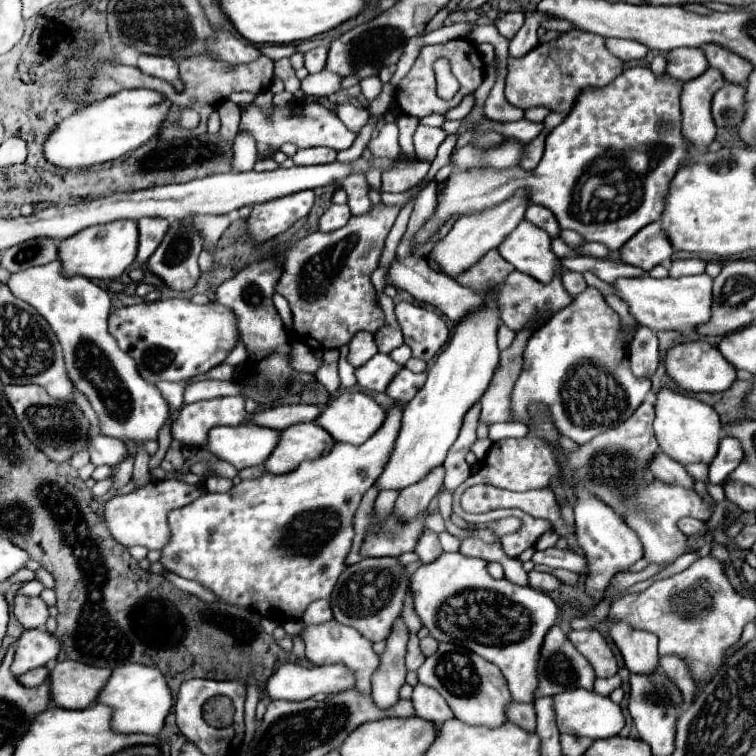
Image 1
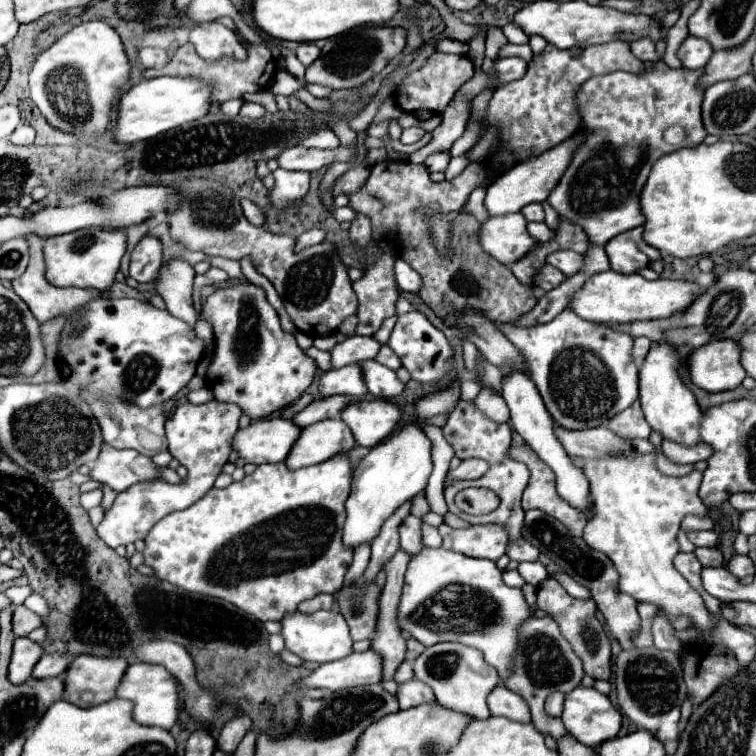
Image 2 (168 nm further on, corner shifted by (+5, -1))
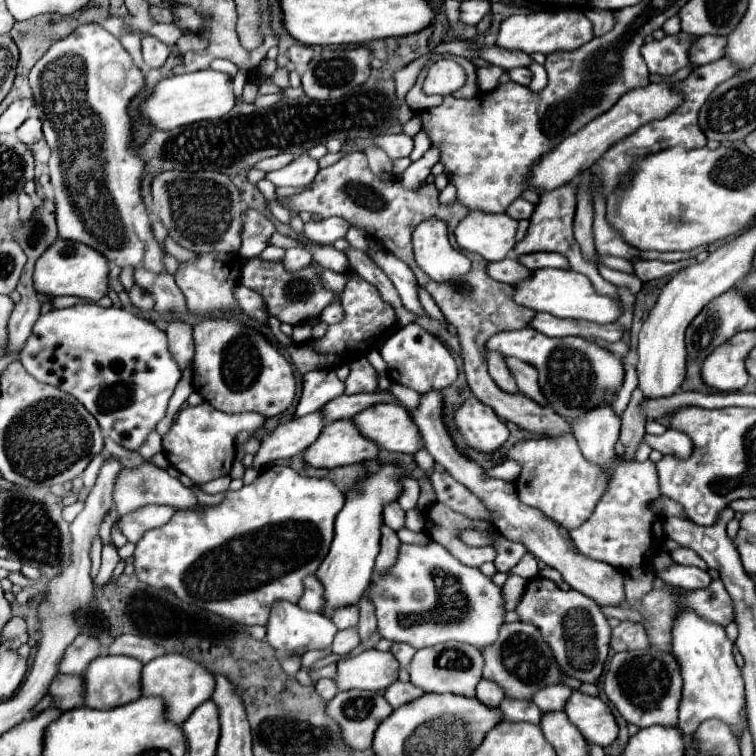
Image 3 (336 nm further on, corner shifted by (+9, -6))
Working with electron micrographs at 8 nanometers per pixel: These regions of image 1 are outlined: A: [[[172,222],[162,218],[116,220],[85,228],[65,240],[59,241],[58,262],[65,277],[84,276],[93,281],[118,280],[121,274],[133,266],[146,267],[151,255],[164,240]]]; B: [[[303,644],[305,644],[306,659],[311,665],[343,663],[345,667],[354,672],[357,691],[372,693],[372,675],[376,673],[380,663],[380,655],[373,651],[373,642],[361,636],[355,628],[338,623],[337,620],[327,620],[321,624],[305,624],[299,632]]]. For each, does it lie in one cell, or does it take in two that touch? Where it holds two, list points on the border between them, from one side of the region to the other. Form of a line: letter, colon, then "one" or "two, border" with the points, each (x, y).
A: two, border (137, 221), (138, 237), (136, 255), (134, 257), (135, 265)
B: one

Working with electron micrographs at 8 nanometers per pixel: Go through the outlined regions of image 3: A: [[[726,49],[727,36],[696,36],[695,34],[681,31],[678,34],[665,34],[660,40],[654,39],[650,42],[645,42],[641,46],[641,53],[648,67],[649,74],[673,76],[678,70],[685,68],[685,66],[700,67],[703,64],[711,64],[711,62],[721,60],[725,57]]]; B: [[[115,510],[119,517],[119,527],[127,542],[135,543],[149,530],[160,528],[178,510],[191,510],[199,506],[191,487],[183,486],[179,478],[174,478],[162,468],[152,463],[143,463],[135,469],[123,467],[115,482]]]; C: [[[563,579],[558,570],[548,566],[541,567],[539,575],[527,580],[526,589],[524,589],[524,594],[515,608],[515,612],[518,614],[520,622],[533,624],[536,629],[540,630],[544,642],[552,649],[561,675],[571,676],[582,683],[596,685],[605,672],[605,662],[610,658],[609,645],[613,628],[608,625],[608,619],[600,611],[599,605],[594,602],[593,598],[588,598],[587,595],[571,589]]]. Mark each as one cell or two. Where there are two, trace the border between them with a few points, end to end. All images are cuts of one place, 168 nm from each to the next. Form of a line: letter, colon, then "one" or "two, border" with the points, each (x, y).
A: two, border (699, 36), (691, 45), (688, 53), (689, 61), (692, 65)
B: two, border (176, 511), (170, 505), (148, 504), (129, 513), (122, 514), (119, 517)
C: two, border (538, 575), (551, 579), (563, 589), (570, 589)

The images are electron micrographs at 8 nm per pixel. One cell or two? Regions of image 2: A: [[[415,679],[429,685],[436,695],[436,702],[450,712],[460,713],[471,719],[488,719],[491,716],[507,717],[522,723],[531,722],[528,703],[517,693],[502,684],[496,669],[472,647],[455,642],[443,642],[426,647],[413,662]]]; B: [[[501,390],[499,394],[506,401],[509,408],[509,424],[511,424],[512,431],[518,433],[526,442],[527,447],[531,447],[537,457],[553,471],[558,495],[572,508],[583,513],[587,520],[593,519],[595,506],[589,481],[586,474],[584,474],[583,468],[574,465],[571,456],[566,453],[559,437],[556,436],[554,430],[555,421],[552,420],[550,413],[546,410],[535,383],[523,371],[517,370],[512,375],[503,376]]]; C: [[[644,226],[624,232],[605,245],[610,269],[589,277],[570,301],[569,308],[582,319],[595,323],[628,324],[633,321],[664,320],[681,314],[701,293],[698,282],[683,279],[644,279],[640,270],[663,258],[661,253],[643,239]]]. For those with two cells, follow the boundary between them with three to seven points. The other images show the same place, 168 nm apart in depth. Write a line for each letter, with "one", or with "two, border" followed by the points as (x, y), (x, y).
A: two, border (501, 683), (486, 697), (487, 709), (491, 715)
B: one
C: two, border (610, 268), (623, 273), (638, 272)

